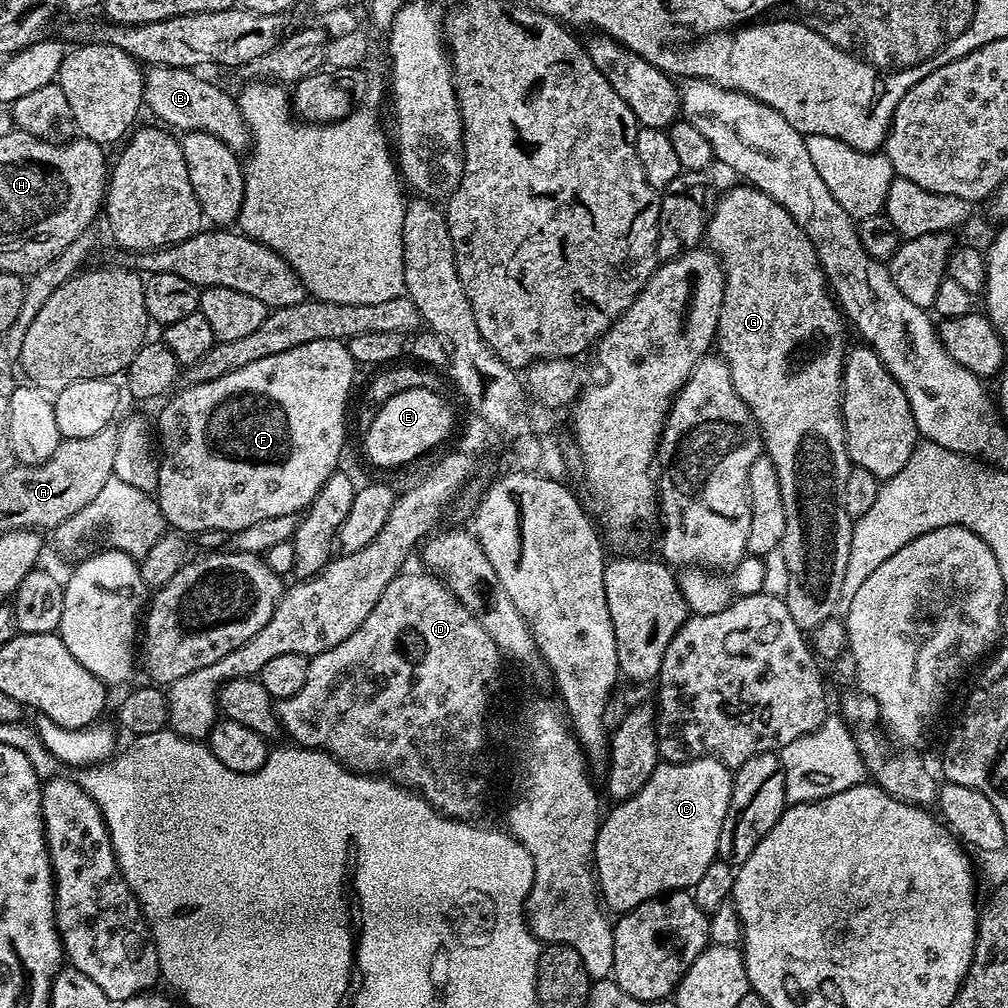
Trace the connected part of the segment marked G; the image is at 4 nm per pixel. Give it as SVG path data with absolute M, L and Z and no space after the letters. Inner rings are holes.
M744 182L737 183L737 185L737 188L730 189L721 200L719 197L715 201L712 215L708 217L706 244L711 251L716 253L720 267L724 269L724 304L720 307L720 325L716 327L715 343L718 345L719 355L723 356L724 361L728 363L728 369L734 382L734 390L742 398L742 402L752 412L752 416L760 426L763 451L773 460L777 470L778 482L781 486L781 498L787 516L787 536L778 547L784 559L784 571L786 573L786 587L782 599L785 606L790 610L790 618L794 618L794 622L801 630L808 630L808 628L815 630L823 620L829 619L830 616L830 612L820 608L820 603L823 602L824 595L828 592L828 583L832 580L832 508L834 512L834 493L838 488L838 477L846 464L844 422L840 419L842 367L846 355L845 345L840 345L841 317L834 307L833 297L827 291L824 293L812 288L812 280L821 279L822 276L820 259L816 256L810 238L800 228L798 222L794 222L792 215L783 206L776 204L774 198L770 198L766 193L760 192L757 188L753 188Z

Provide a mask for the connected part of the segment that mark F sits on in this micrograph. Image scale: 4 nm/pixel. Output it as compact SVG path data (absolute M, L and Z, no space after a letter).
M319 340L306 342L306 346L298 346L282 354L270 354L270 358L258 358L258 362L242 366L242 370L234 370L234 374L222 374L222 378L214 378L214 382L181 387L181 392L177 391L169 399L167 406L158 413L160 440L158 436L154 499L160 505L167 523L184 534L199 534L210 530L233 533L240 532L246 526L254 526L254 522L262 522L262 518L278 518L291 512L303 513L318 494L318 490L322 490L325 482L341 467L340 455L344 452L344 411L348 408L348 395L352 392L352 379L355 378L356 371L358 365L348 353L347 343L338 340Z

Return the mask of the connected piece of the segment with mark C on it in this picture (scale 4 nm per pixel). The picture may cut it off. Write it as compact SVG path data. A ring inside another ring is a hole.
M700 754L681 764L660 762L657 763L654 774L650 774L650 778L646 784L636 794L631 796L629 800L619 801L615 806L612 806L616 808L610 809L609 812L607 809L606 815L601 819L600 829L596 831L594 875L598 881L599 895L609 909L612 907L616 911L616 914L631 912L633 908L638 907L640 904L645 904L647 900L653 900L656 896L663 896L677 890L691 889L692 885L698 882L698 878L702 878L702 873L706 870L706 866L710 866L710 862L717 859L718 834L722 834L722 822L726 818L726 810L730 806L733 775L733 769L729 768L727 764L723 764L721 760L716 759L711 754Z

